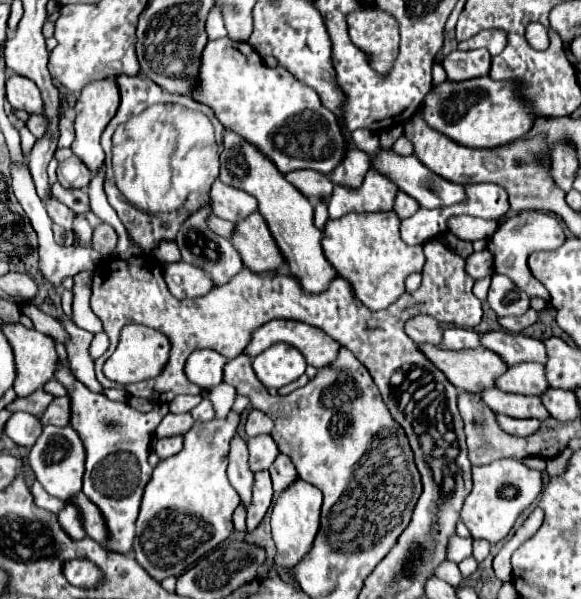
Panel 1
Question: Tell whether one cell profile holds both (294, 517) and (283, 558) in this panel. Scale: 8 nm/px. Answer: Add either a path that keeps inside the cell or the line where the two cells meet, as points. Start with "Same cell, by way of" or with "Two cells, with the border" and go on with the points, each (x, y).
Same cell, by way of (286, 538)

